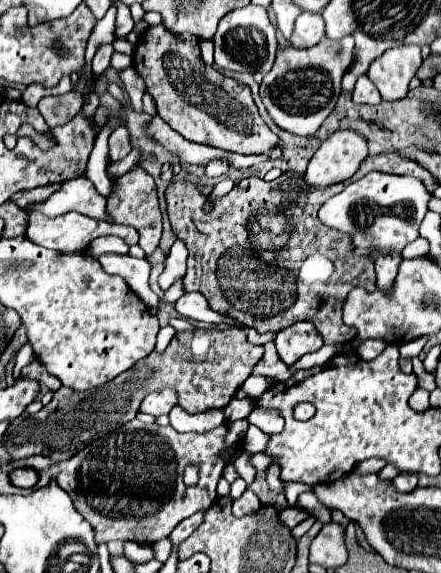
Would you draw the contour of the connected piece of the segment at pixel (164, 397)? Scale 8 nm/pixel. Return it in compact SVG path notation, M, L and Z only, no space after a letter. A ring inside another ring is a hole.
M161 389L157 393L149 393L143 399L141 411L159 417L159 415L167 415L175 405L177 405L177 393L173 389Z

